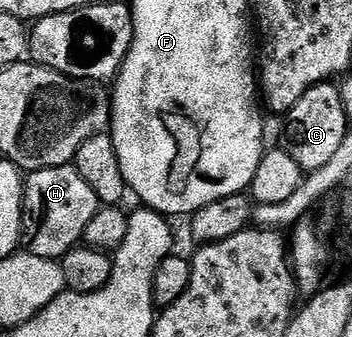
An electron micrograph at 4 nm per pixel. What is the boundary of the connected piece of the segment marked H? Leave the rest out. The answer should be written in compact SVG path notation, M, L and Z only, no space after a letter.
M73 166L41 168L39 172L29 173L24 183L22 244L25 251L40 258L61 261L83 243L84 230L88 230L88 222L92 222L100 207L96 193Z

